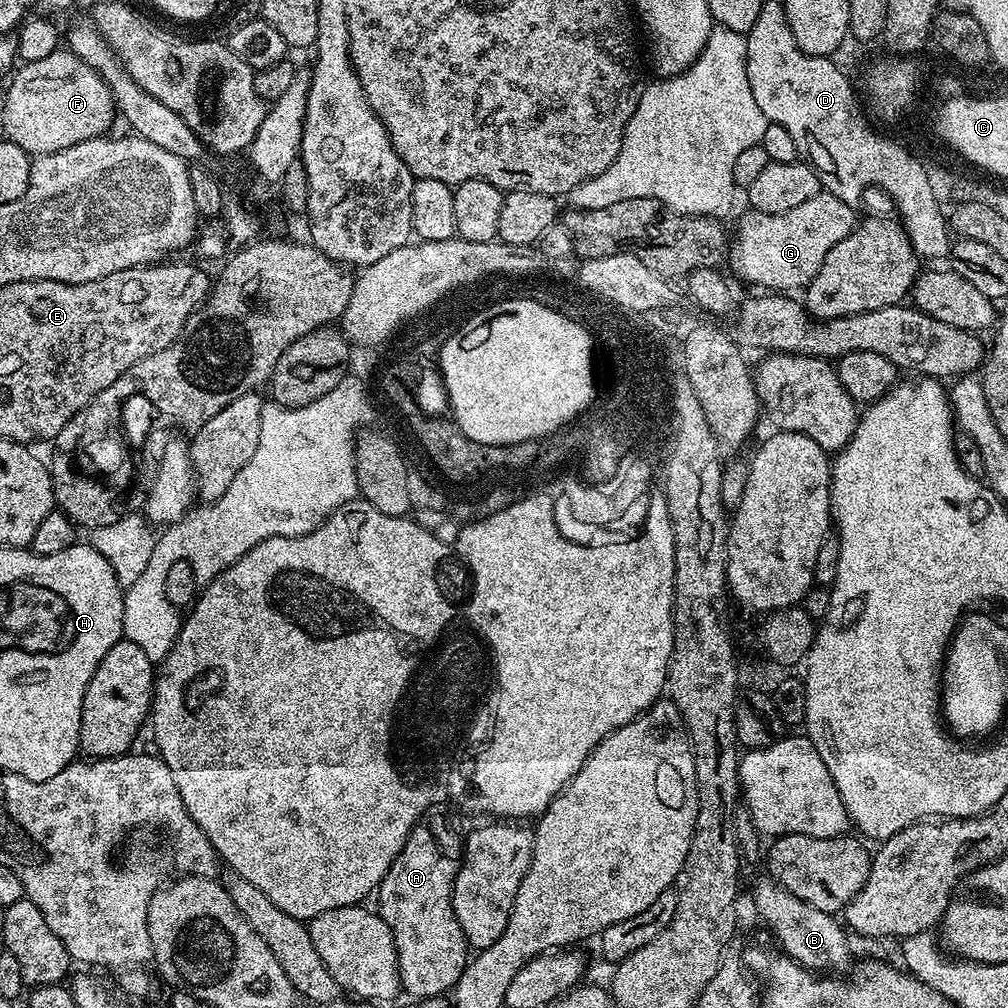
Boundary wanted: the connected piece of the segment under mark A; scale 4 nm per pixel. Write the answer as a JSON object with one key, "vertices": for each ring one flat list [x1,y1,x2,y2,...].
{"vertices":[[440,806,425,809,420,821,413,826,412,832,406,838,406,846,402,846,398,858,394,858,390,870,386,870,386,878,382,878,380,887,374,893,379,916,393,934,401,989,405,993,408,991,408,996,412,998,443,997,451,993,458,978,462,978,462,970,470,959,470,949,462,934,462,926,458,926,458,918,452,905,454,878,462,859,462,832,460,836,451,814,443,812,444,810]]}

